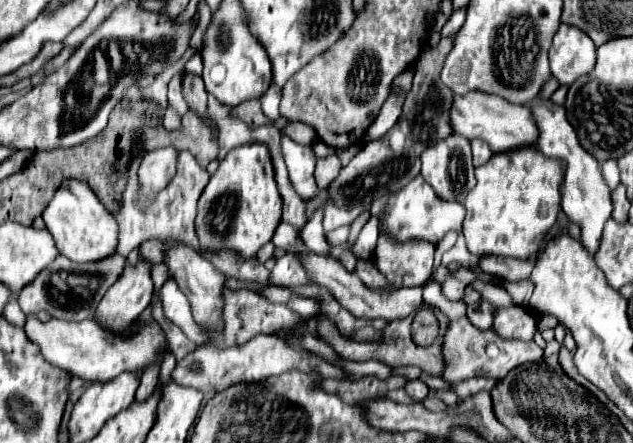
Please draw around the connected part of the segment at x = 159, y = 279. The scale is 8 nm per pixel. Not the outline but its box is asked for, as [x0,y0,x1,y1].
[149,262,169,290]

